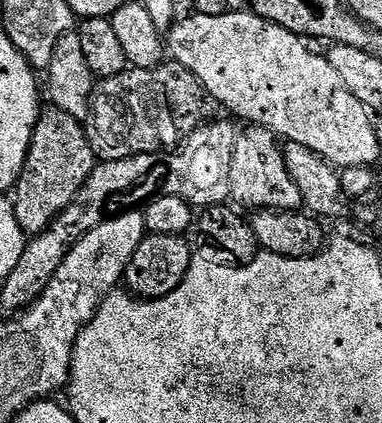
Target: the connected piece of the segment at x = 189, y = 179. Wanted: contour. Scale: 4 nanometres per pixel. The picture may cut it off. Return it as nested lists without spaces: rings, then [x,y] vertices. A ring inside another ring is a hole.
[[[222,118],[203,123],[177,150],[165,156],[166,176],[162,179],[161,187],[165,194],[180,197],[195,209],[220,207],[230,199],[232,153],[236,153],[236,141],[240,131],[233,127],[235,124],[229,118]]]

